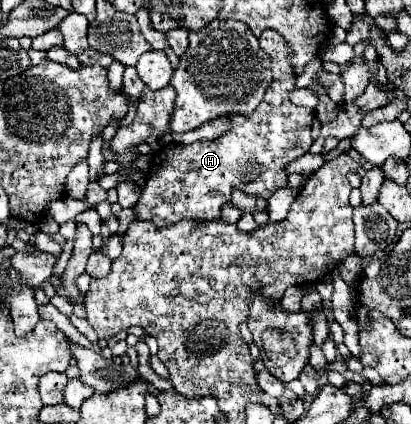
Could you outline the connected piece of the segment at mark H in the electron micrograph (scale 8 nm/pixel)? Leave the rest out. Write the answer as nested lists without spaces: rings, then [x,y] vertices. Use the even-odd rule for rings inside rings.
[[[265,30],[259,38],[261,48],[271,56],[271,72],[273,82],[267,88],[261,104],[250,115],[227,113],[221,117],[230,120],[230,129],[217,140],[199,140],[193,144],[167,144],[153,156],[153,166],[149,170],[149,176],[143,186],[143,196],[135,206],[135,218],[137,220],[149,220],[159,230],[163,226],[171,226],[183,218],[205,222],[219,218],[219,210],[223,204],[231,202],[231,192],[235,188],[243,190],[245,194],[253,198],[265,198],[269,200],[271,194],[279,188],[287,186],[287,164],[295,158],[301,158],[313,144],[311,138],[311,122],[315,118],[311,108],[295,106],[289,102],[291,90],[295,90],[295,76],[291,74],[289,64],[289,50],[287,42],[283,42],[281,34],[273,30]]]

